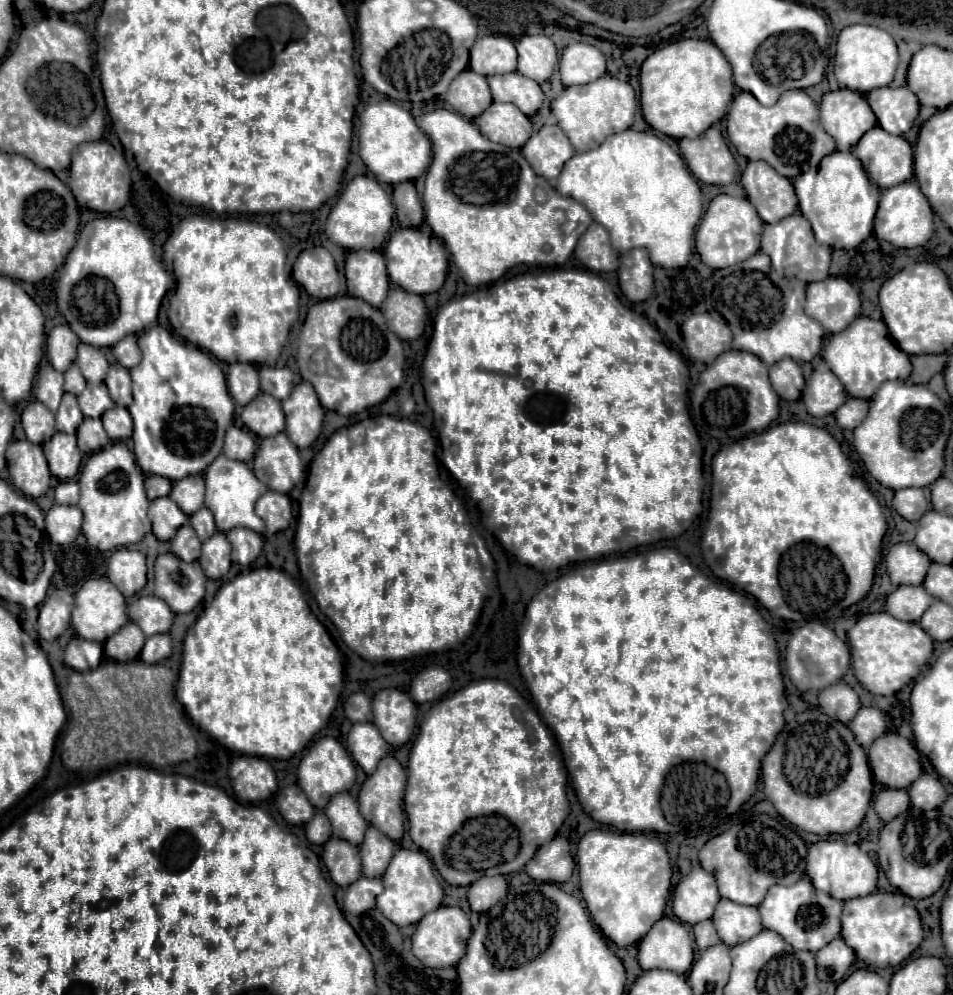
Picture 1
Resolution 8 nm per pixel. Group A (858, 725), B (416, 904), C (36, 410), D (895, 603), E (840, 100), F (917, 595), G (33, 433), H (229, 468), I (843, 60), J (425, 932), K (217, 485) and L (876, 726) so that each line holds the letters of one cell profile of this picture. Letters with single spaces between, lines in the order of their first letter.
A L
B
C G
D F
E
H K
I
J

